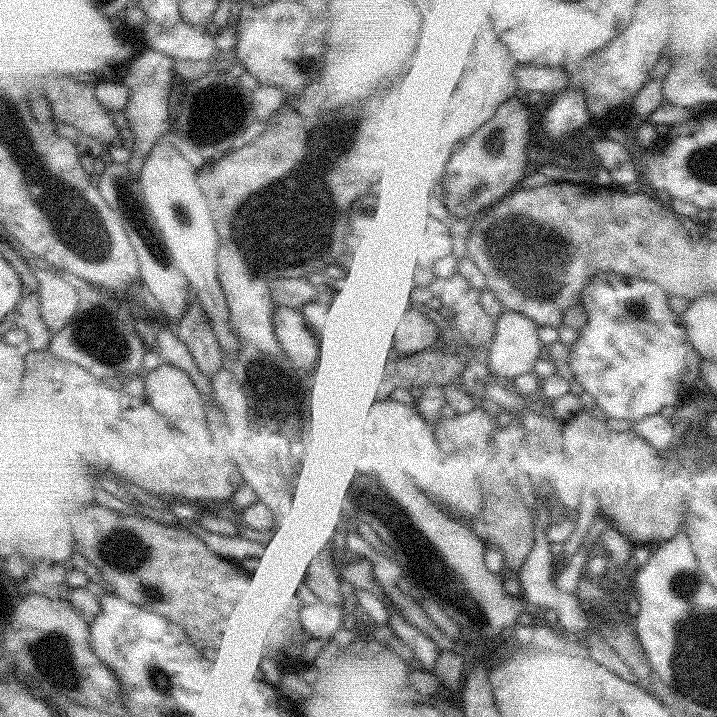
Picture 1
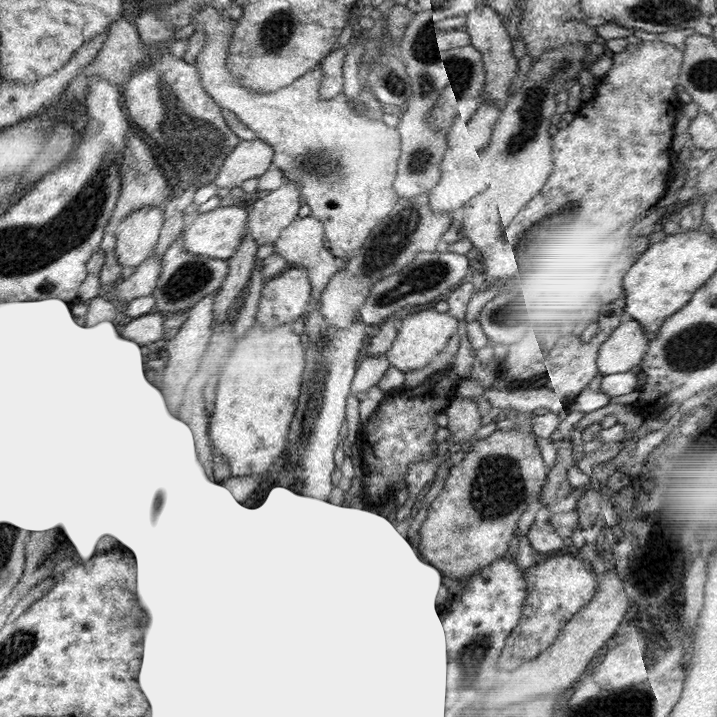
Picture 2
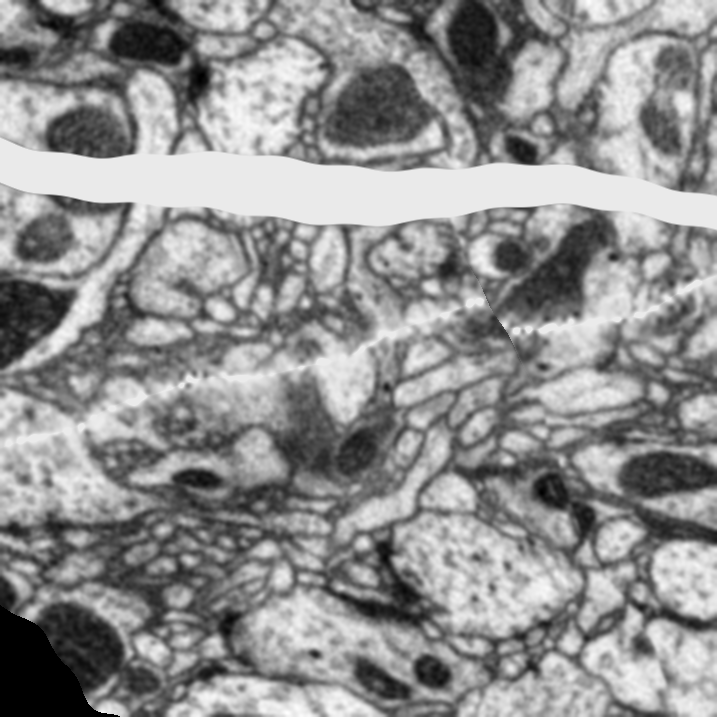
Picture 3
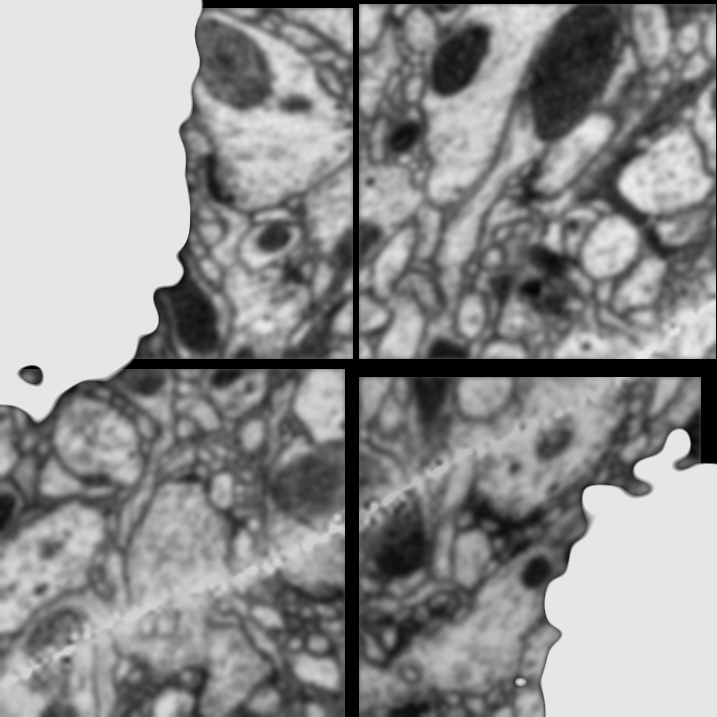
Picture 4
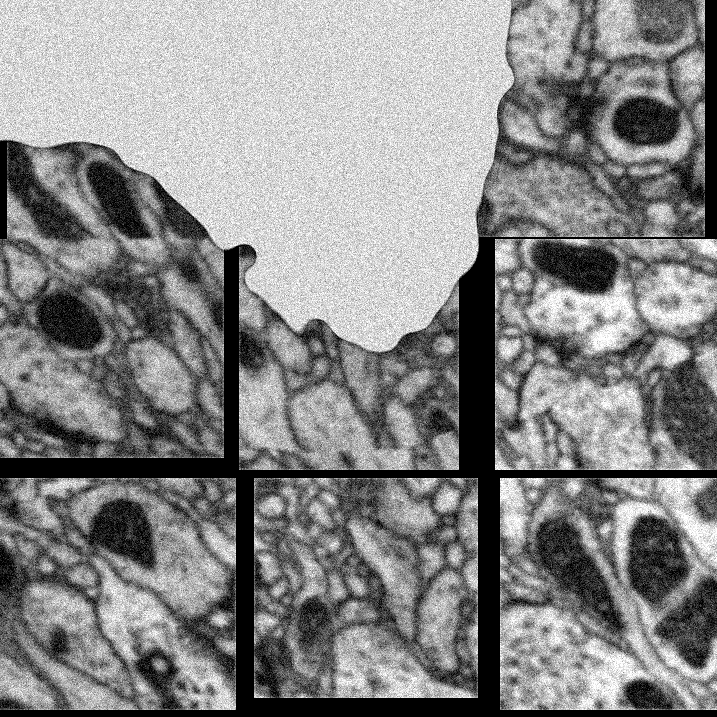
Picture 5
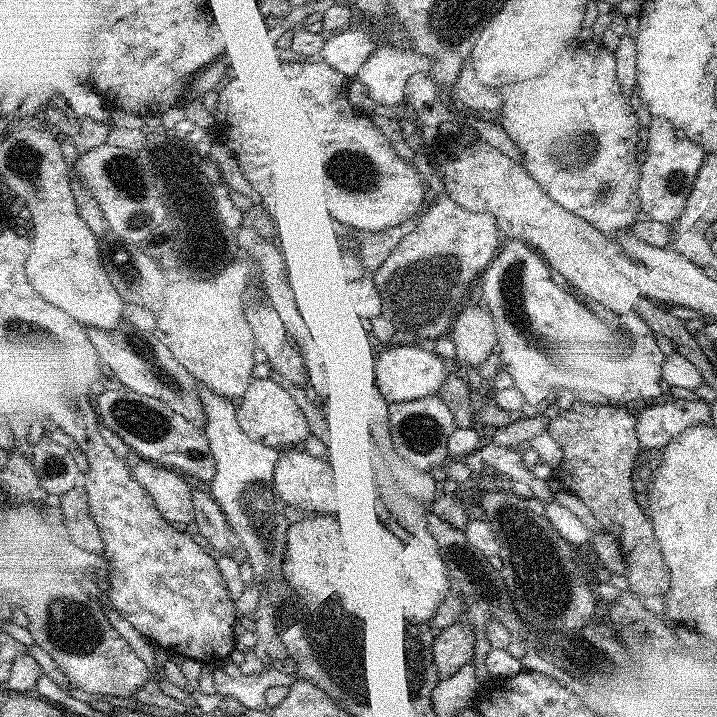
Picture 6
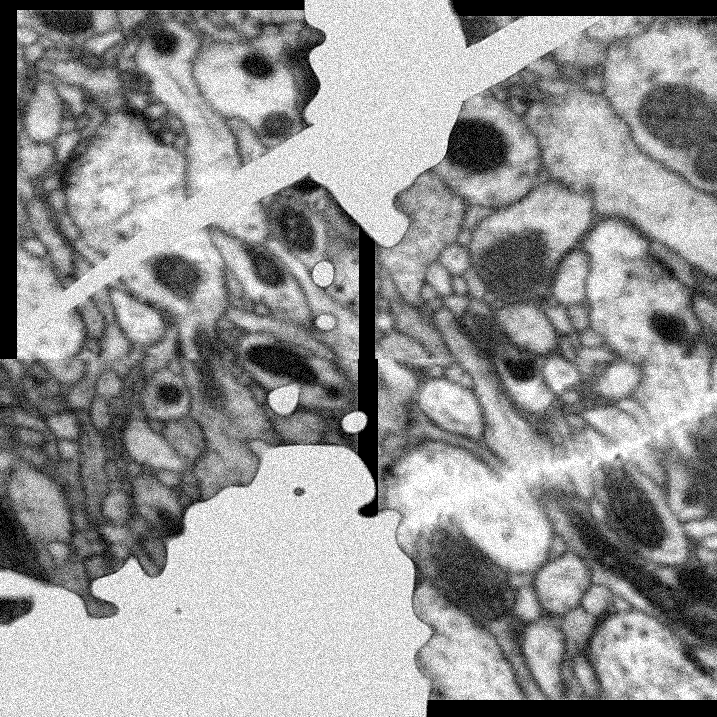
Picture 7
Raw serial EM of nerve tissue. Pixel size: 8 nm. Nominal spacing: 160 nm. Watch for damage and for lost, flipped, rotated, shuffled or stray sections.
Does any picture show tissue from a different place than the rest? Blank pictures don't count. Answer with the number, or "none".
none

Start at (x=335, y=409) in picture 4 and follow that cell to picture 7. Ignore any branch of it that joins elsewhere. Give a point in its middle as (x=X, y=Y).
(x=437, y=486)

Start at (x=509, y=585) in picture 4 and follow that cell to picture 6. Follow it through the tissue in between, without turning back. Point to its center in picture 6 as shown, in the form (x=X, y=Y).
(x=64, y=620)

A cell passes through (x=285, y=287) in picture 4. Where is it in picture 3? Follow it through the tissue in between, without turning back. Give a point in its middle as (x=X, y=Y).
(x=416, y=250)

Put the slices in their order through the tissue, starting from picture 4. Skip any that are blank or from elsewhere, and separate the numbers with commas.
4, 3, 1, 5, 2, 6, 7

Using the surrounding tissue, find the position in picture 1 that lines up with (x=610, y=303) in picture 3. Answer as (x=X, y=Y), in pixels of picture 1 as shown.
(x=254, y=163)

